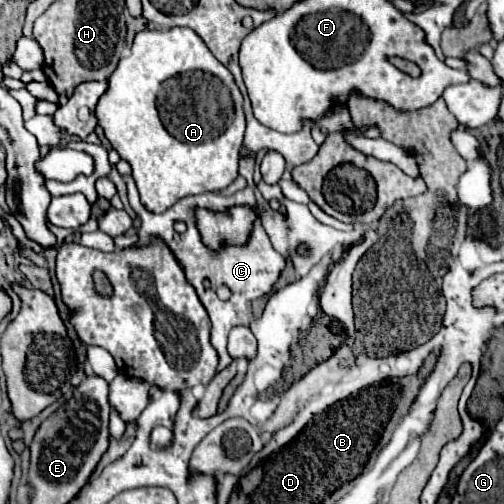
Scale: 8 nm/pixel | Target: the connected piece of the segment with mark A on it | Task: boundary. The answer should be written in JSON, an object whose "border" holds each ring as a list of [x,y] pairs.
{"border":[[[168,28],[168,30],[142,30],[142,32],[138,32],[136,38],[134,38],[130,56],[120,58],[114,74],[108,80],[108,90],[98,100],[94,114],[98,118],[98,124],[104,130],[106,138],[110,140],[112,148],[120,154],[120,158],[124,158],[132,166],[132,176],[136,180],[136,186],[138,186],[138,192],[140,192],[140,200],[150,212],[164,212],[164,210],[174,206],[184,196],[224,190],[226,186],[230,186],[238,178],[238,150],[242,146],[244,128],[246,128],[243,96],[231,72],[228,72],[228,68],[214,58],[214,54],[208,50],[204,40],[190,28]]]}

